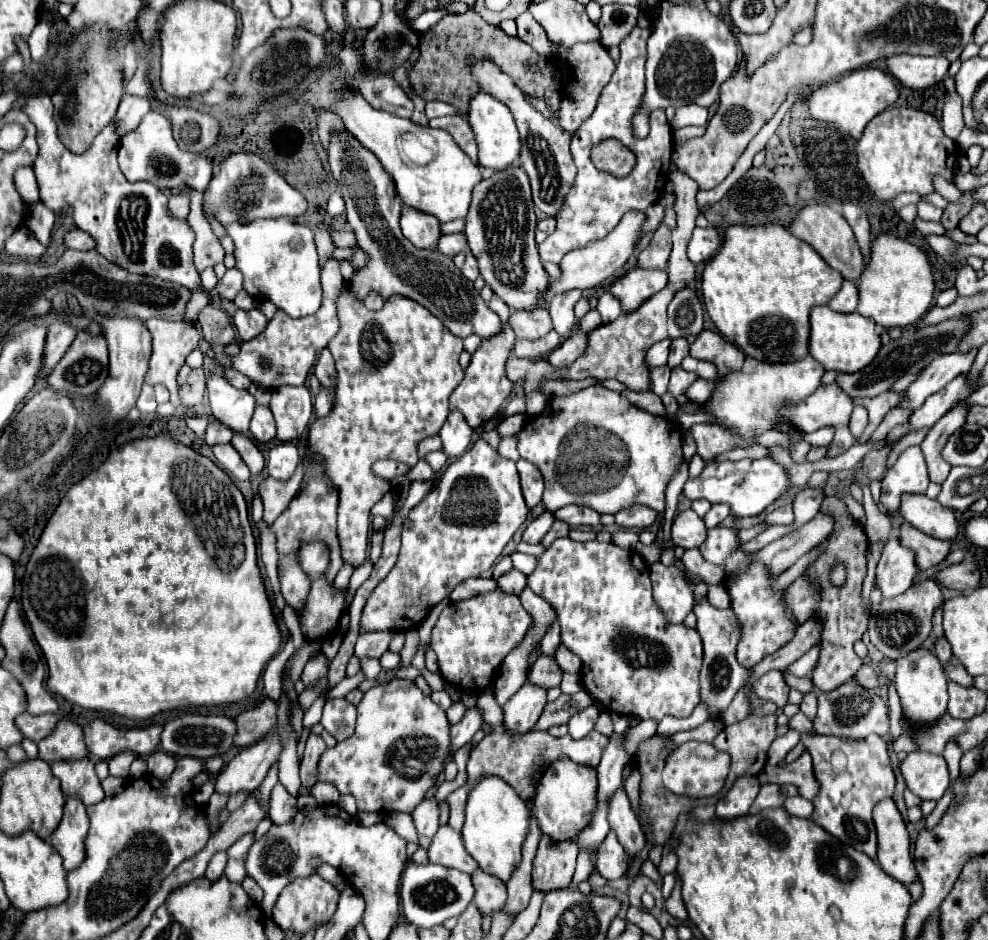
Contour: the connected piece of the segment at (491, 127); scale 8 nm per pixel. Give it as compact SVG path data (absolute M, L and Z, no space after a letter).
M478 91L470 99L470 109L468 109L468 121L474 131L474 139L478 145L478 159L480 165L490 167L494 171L502 171L508 165L518 161L518 149L520 149L520 139L518 139L518 129L514 125L510 109L490 93Z

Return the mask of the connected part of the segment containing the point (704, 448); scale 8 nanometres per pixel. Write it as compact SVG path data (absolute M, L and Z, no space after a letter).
M708 423L692 425L690 433L692 433L694 441L696 441L696 453L704 461L712 461L716 455L720 455L724 451L730 451L734 445L742 443L742 441L730 437L718 425L708 425Z

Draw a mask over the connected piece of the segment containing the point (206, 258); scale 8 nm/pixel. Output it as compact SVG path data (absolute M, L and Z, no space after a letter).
M184 187L180 195L188 193L190 197L190 215L188 215L188 225L195 233L194 241L194 265L198 273L202 273L208 267L214 267L216 263L222 263L224 259L224 249L218 241L218 237L212 233L210 223L202 215L202 193L194 191L192 187Z

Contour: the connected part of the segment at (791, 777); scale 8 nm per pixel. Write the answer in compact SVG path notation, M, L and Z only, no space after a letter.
M804 749L804 753L796 761L792 761L790 765L784 765L784 769L766 765L762 769L762 773L758 775L758 781L762 785L764 783L778 783L778 785L780 783L792 783L798 787L798 793L810 801L818 793L818 783L816 783L814 773L812 773L812 759L810 759L808 749Z

